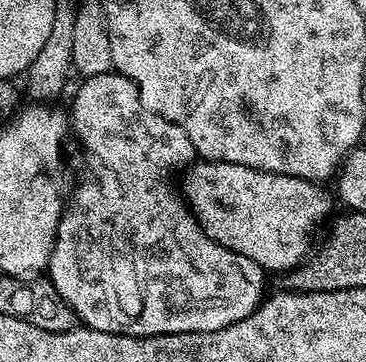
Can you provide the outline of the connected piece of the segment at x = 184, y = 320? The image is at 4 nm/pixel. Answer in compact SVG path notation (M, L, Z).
M107 72L100 75L92 75L81 79L82 87L74 94L74 103L68 106L68 117L70 119L70 128L73 137L78 137L78 142L82 145L82 179L74 186L74 191L69 191L68 201L65 203L62 211L62 219L58 222L58 231L54 237L54 247L52 248L52 256L48 267L48 280L56 288L58 295L74 309L74 317L81 325L89 326L91 330L99 330L100 332L112 332L113 334L127 334L128 336L136 336L137 338L147 338L148 336L160 336L161 334L179 334L180 332L212 332L220 328L228 328L228 324L236 324L236 320L244 320L244 316L248 316L263 301L264 293L262 289L266 286L267 275L264 273L260 264L256 264L256 260L248 260L248 256L240 256L236 252L232 252L228 248L224 248L220 244L216 244L216 240L212 240L205 232L202 226L194 218L194 214L190 211L186 204L185 198L170 183L170 174L177 175L179 172L185 171L186 167L195 161L196 155L192 140L188 140L188 132L184 132L184 128L180 128L176 124L172 124L172 120L164 120L164 116L160 116L156 112L152 112L152 108L148 108L148 104L144 104L144 100L140 100L140 92L136 88L136 84L132 80L128 80L128 76L117 72Z

